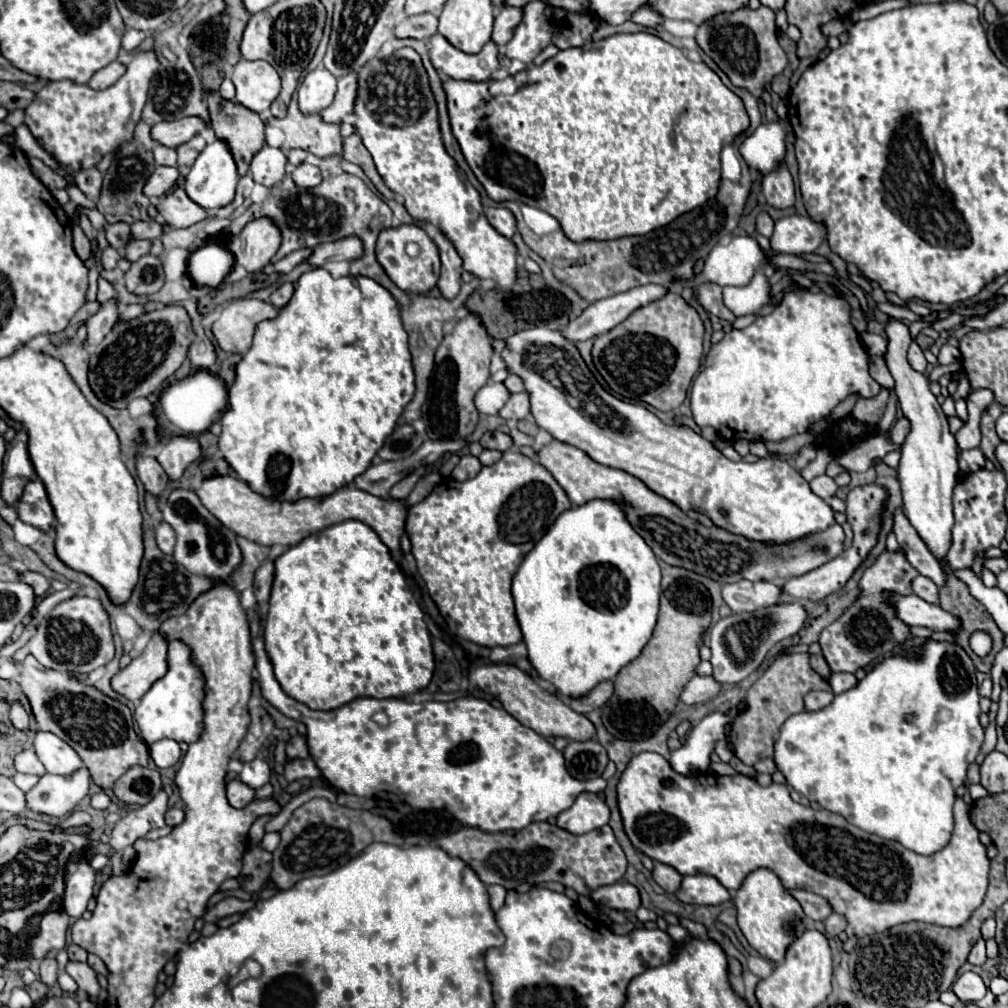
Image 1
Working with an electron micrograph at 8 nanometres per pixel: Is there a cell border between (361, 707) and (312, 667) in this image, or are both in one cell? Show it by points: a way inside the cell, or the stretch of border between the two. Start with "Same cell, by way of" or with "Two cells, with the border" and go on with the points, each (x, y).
Two cells, with the border (322, 711), (335, 710), (356, 698), (364, 696), (388, 699)

